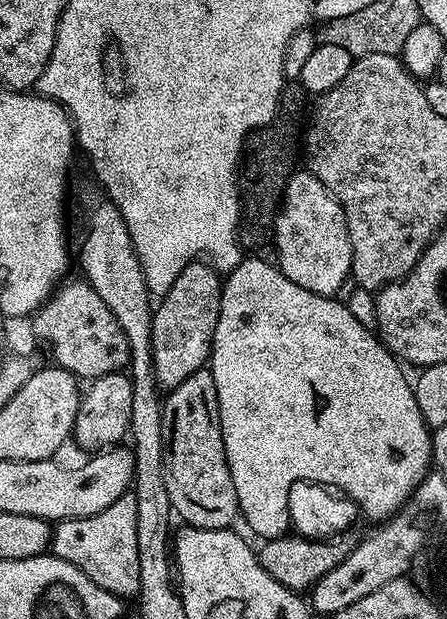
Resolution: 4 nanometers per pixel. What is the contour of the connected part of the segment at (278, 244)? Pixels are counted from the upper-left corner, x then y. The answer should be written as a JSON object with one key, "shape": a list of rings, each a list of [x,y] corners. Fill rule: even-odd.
{"shape":[[[305,168],[299,170],[299,174],[291,173],[287,177],[272,219],[274,250],[278,253],[276,265],[292,284],[300,284],[308,292],[334,296],[346,278],[348,282],[351,277],[350,265],[354,259],[344,212],[314,174]]]}

